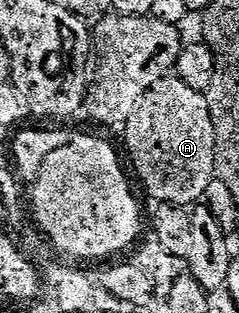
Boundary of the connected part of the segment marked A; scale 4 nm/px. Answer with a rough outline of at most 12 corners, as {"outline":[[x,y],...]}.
{"outline":[[157,82],[124,124],[157,203],[197,205],[215,182],[205,92]]}

